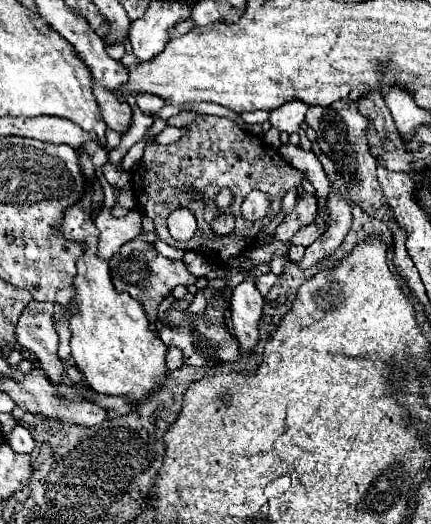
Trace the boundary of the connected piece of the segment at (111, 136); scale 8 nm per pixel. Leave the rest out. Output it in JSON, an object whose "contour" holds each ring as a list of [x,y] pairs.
{"contour":[[[106,128],[106,144],[104,144],[104,148],[106,148],[106,150],[114,150],[114,148],[120,144],[120,140],[122,140],[124,134],[126,134],[126,132],[118,132],[118,130]]]}

